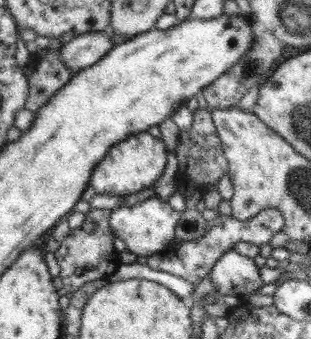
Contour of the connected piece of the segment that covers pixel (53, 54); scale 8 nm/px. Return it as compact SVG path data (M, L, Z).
M59 49L51 50L45 56L42 60L38 59L38 63L34 59L30 66L30 91L25 107L33 112L46 105L55 92L72 77L69 70L59 61Z

